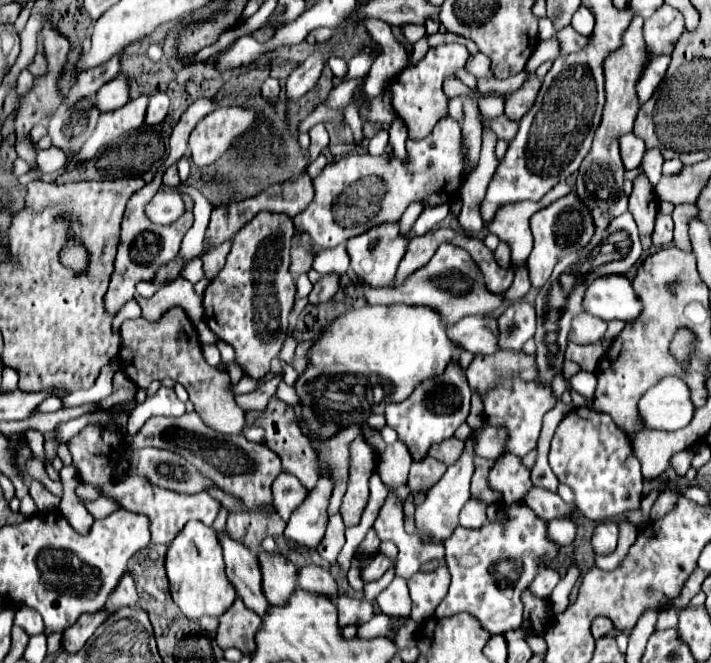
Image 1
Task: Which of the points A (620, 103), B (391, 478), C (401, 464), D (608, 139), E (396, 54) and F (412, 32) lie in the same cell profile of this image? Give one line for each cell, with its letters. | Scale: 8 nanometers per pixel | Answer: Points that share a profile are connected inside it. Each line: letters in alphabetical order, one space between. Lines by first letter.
A D
B C
E
F

